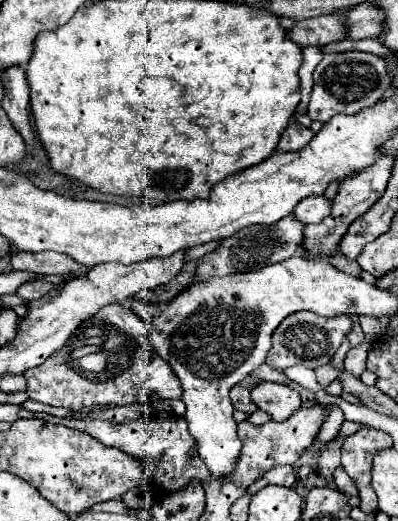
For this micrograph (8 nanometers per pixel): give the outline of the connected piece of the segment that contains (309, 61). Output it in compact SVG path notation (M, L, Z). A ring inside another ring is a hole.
M307 46L303 48L303 64L299 68L299 82L301 82L301 102L297 106L297 112L295 112L295 118L297 116L305 116L307 114L307 106L309 106L309 98L311 98L311 88L313 88L313 70L315 66L323 60L323 54L319 48L313 48L313 46Z

